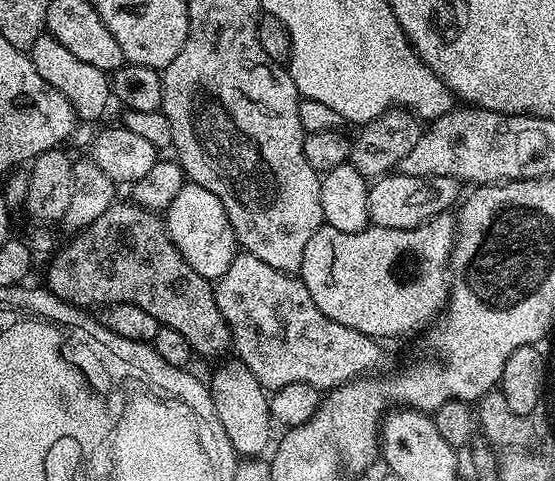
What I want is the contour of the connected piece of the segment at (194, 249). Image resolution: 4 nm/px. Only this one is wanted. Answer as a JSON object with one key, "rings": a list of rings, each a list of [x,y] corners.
{"rings":[[[193,183],[183,185],[180,195],[172,199],[172,203],[164,210],[166,234],[180,251],[180,255],[192,267],[192,271],[200,274],[205,281],[214,283],[232,267],[232,259],[239,252],[238,240],[234,237],[232,223],[224,211],[224,203],[212,195],[212,191],[204,191],[204,187]]]}

